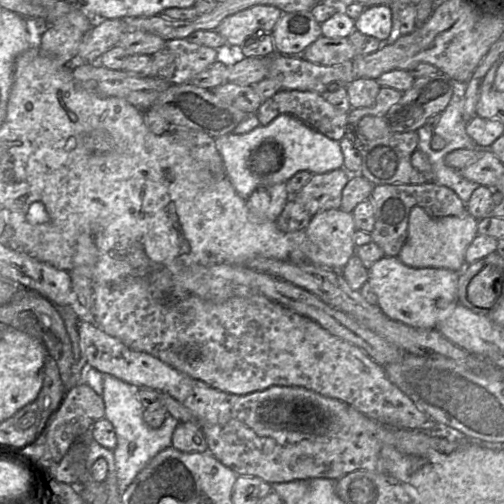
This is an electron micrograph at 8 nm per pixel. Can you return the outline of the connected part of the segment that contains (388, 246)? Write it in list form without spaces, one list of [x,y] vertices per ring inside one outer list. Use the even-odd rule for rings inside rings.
[[[432,181],[424,184],[376,185],[370,199],[374,207],[375,224],[370,235],[386,256],[396,257],[408,236],[409,214],[413,207],[421,207],[432,217],[463,216],[466,204],[450,188]]]

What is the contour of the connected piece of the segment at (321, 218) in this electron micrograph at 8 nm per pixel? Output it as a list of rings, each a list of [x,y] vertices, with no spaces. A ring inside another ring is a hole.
[[[341,208],[330,209],[311,217],[305,228],[311,242],[311,262],[341,271],[355,254],[353,215]]]

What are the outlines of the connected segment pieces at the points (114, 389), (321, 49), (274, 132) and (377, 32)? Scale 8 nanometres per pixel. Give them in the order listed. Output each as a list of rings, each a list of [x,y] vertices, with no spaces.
[[[103,374],[102,378],[105,418],[112,423],[117,436],[117,445],[113,449],[113,453],[118,489],[122,495],[153,457],[162,450],[172,446],[172,435],[179,421],[171,415],[167,415],[159,428],[150,428],[143,419],[145,408],[138,397],[138,388],[110,374]]]
[[[320,36],[301,54],[306,60],[322,66],[352,61],[356,55],[357,53],[348,38],[328,38],[325,36]]]
[[[281,114],[266,126],[260,125],[246,134],[229,133],[215,139],[227,177],[236,192],[247,199],[260,186],[286,183],[297,172],[306,170],[314,174],[327,173],[343,168],[343,154],[339,141],[332,140],[288,114]]]
[[[387,5],[366,7],[354,21],[355,30],[387,42],[392,31],[393,9]]]

